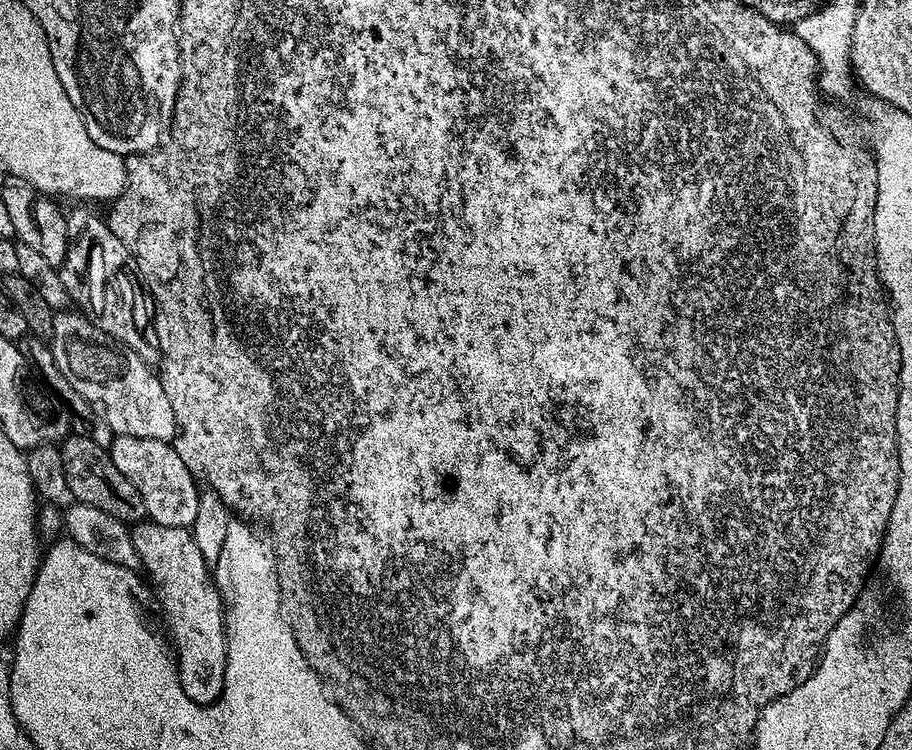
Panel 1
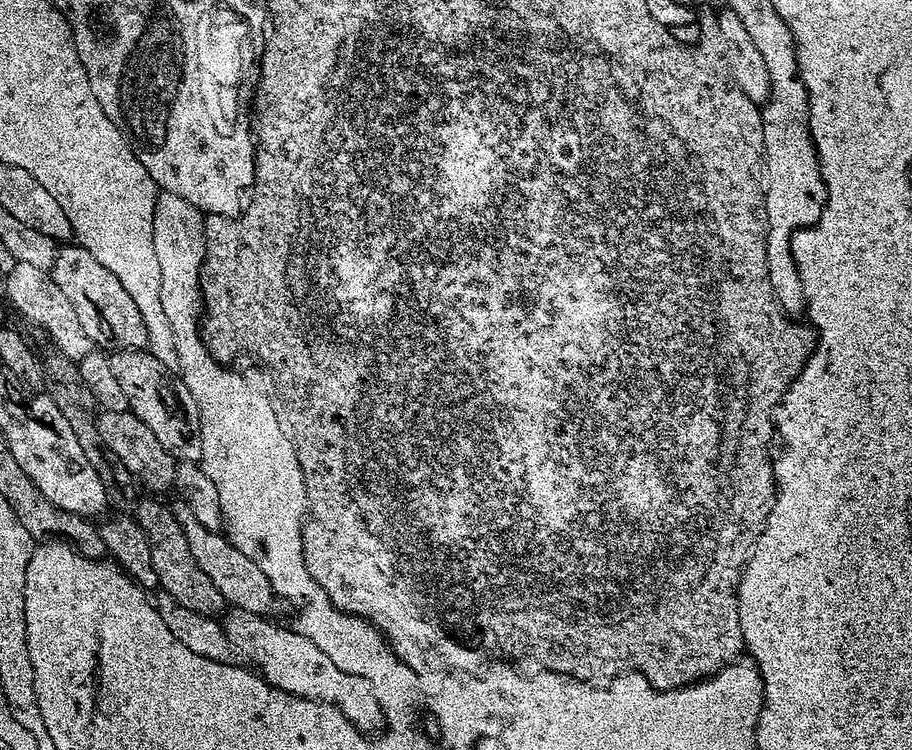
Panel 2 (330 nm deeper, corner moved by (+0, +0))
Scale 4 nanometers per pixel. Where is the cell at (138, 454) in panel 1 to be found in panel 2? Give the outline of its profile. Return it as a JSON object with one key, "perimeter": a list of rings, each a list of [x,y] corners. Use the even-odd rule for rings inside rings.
{"perimeter":[[[176,502],[171,505],[171,510],[182,526],[182,534],[186,534],[186,542],[190,544],[190,554],[194,554],[194,562],[198,562],[198,570],[202,570],[202,574],[207,574],[210,582],[218,586],[218,594],[222,594],[225,605],[259,616],[272,614],[278,605],[278,597],[260,567],[249,556],[242,554],[242,550],[234,547],[223,531],[206,530],[206,526],[202,526],[202,522],[190,514],[190,506]]]}

